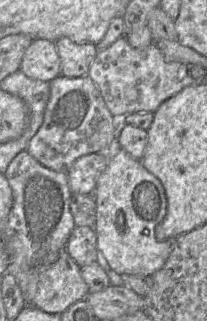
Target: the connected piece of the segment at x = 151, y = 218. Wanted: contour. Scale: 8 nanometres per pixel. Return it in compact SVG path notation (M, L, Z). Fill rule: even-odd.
M114 146L109 153L106 168L98 178L94 191L99 260L120 275L152 276L166 263L173 240L159 241L155 237L156 226L167 212L167 199L160 180L149 172L141 160L133 158L125 150ZM118 213L124 216L123 228L118 227Z

